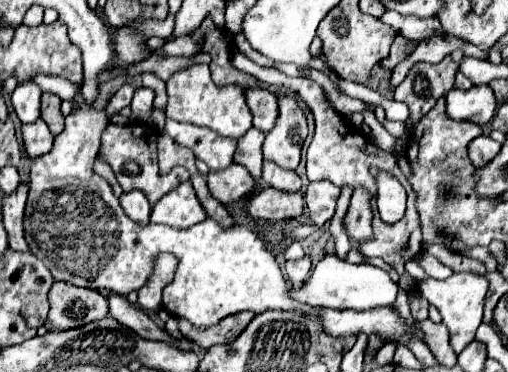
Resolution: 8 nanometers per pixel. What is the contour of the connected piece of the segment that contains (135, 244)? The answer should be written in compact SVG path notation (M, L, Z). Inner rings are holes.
M126 77L110 79L102 85L98 103L82 103L76 107L66 117L66 127L56 137L52 151L32 163L24 233L30 251L50 269L56 281L126 297L126 293L138 291L146 285L154 273L158 255L170 253L178 259L178 267L174 279L162 291L162 305L170 315L184 317L196 327L216 325L222 317L240 311L296 311L316 317L324 333L332 337L360 333L370 337L374 333L384 343L398 343L408 333L420 341L424 339L420 323L408 323L394 307L356 313L296 301L270 251L246 227L222 227L210 217L190 229L174 229L154 223L146 227L134 225L134 221L124 215L112 187L94 173L100 131L108 125L104 107L112 93L124 83Z

